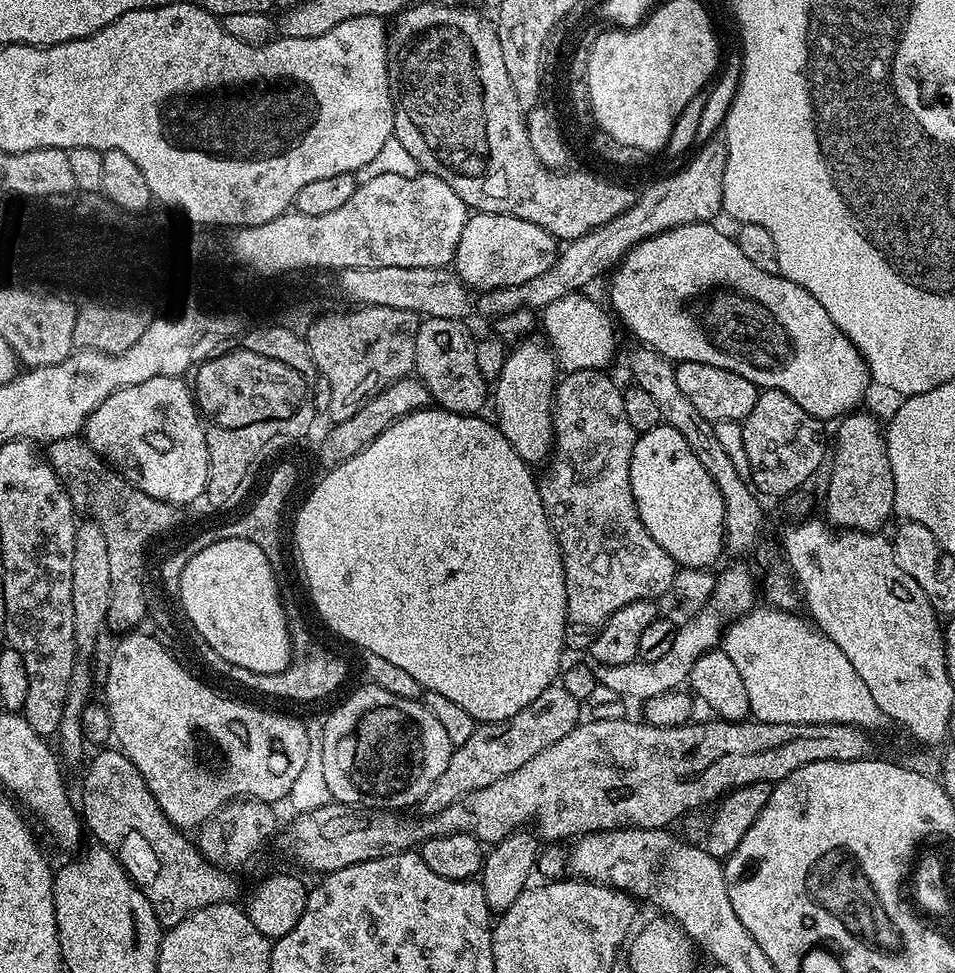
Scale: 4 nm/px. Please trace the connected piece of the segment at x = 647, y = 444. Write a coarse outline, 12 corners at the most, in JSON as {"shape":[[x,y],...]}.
{"shape":[[639,433],[630,490],[680,568],[711,569],[724,503],[686,438]]}

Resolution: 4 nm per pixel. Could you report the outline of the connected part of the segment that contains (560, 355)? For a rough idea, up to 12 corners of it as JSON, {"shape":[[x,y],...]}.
{"shape":[[571,292],[542,309],[565,373],[604,370],[617,325],[598,301]]}

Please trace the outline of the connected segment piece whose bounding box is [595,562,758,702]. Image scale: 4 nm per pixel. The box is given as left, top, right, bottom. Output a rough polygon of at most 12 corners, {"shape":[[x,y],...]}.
{"shape":[[740,562],[677,627],[669,652],[599,665],[596,683],[624,700],[683,689],[733,620],[757,607],[758,580]]}

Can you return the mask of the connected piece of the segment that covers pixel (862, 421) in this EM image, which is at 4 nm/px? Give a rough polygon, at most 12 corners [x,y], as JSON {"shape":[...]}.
{"shape":[[865,410],[835,425],[827,523],[879,533],[894,516],[885,429]]}

